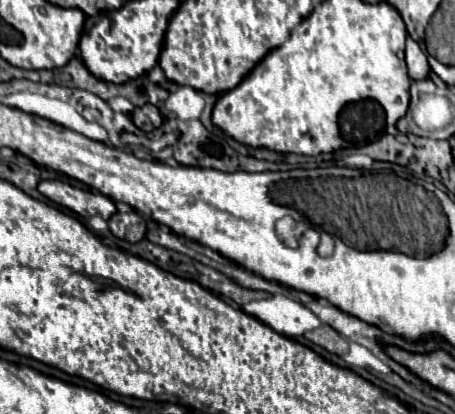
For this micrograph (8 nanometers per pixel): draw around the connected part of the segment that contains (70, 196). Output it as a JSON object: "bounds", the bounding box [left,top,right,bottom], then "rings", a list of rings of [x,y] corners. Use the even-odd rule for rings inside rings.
{"bounds":[39,181,117,219],"rings":[[[41,181],[39,191],[53,203],[75,211],[83,219],[93,215],[101,215],[103,219],[109,219],[111,215],[117,213],[113,199],[109,199],[107,195],[101,195],[97,191],[85,191],[65,181]]]}

